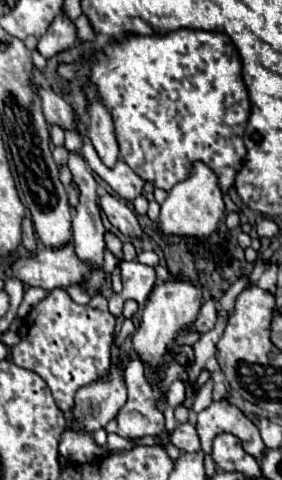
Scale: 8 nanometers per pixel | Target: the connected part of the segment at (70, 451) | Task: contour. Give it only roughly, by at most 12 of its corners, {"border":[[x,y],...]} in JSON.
{"border":[[65,430],[61,458],[87,464],[103,456],[91,434]]}

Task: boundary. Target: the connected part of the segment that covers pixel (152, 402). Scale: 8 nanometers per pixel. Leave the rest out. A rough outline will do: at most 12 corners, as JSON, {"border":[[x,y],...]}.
{"border":[[137,356],[125,360],[127,402],[105,426],[123,438],[165,430]]}

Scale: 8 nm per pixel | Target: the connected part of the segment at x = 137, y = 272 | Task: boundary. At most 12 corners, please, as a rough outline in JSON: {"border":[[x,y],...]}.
{"border":[[137,260],[121,262],[123,292],[113,296],[121,308],[127,298],[147,302],[155,268]]}

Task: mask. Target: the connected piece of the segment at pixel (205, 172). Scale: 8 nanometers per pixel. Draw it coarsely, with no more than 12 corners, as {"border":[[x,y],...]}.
{"border":[[195,162],[161,204],[169,236],[211,236],[225,204],[217,176]]}

